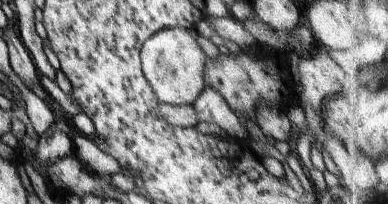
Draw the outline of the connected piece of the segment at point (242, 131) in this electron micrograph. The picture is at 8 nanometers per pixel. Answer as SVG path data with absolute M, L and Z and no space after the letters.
M209 86L205 87L193 106L197 112L198 122L217 124L232 139L244 142L250 139L245 125L237 118L237 114L232 112L231 106L225 102L225 98L217 90Z

